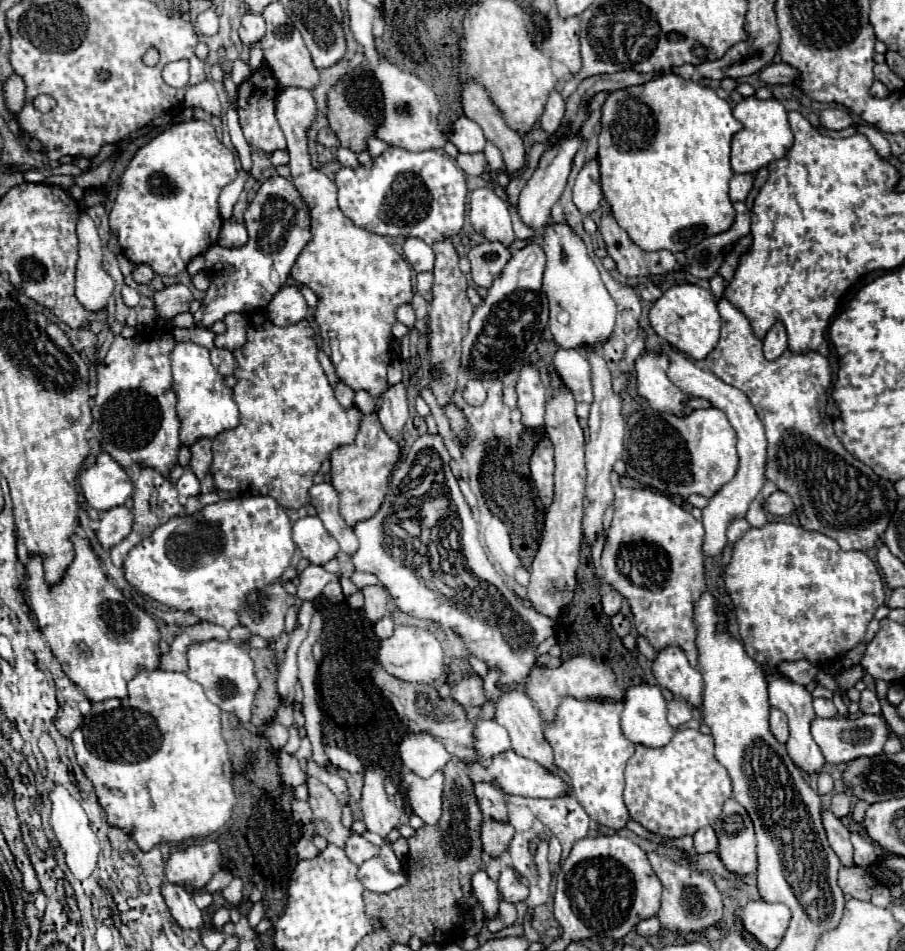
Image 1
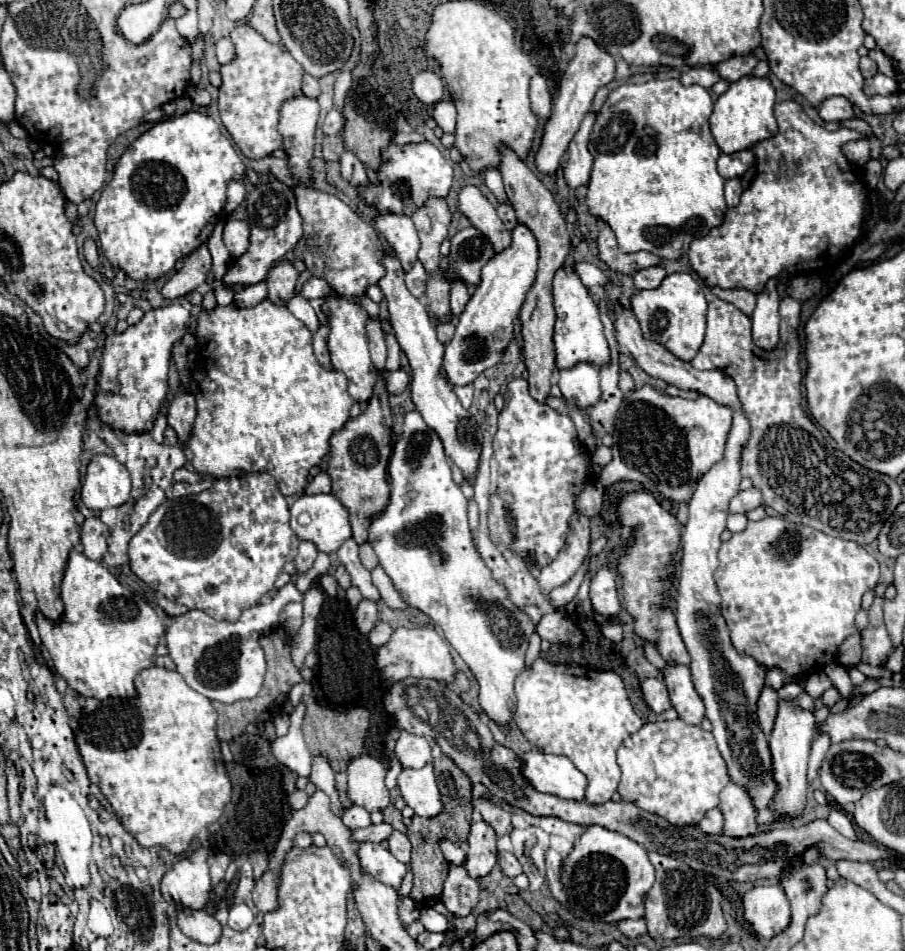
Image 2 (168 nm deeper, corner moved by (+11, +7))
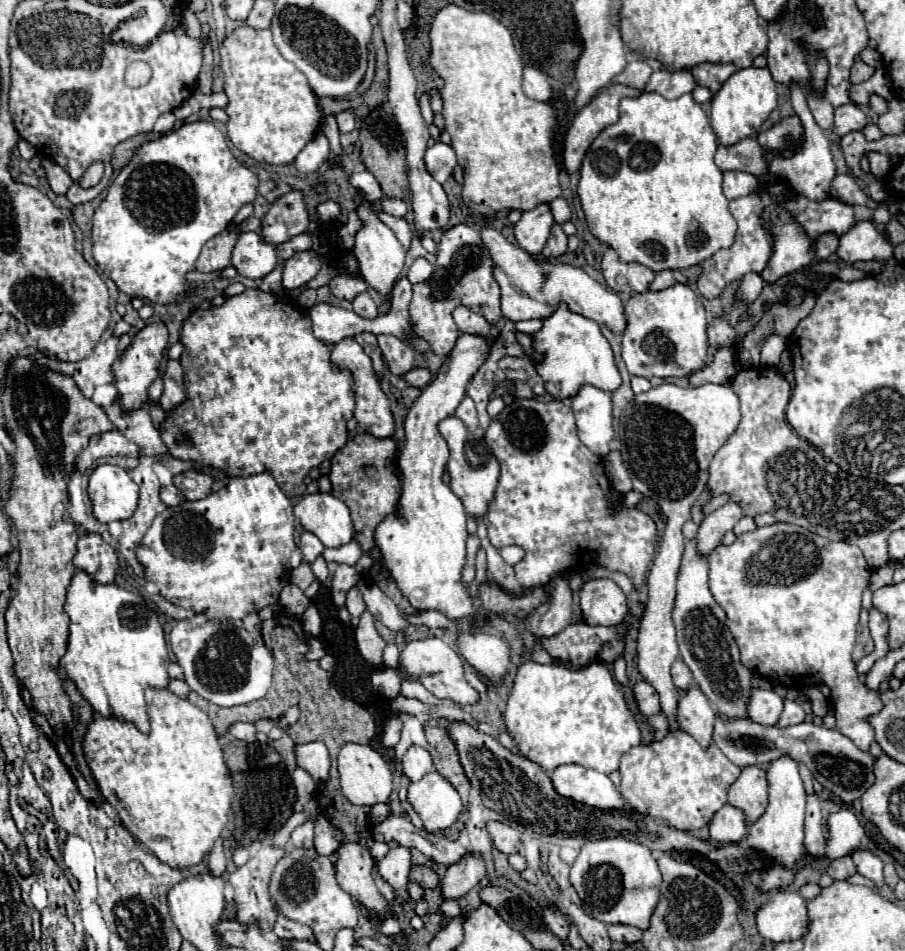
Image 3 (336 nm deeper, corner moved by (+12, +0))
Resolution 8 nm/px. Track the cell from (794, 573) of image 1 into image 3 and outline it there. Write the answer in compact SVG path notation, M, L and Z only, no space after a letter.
M776 523L770 527L756 527L750 533L738 535L736 541L732 545L718 545L718 549L714 549L714 553L710 555L710 591L716 599L716 603L726 611L726 625L740 649L740 661L744 667L748 667L752 673L758 673L766 679L770 679L772 683L780 683L786 687L792 685L828 685L830 687L830 705L834 709L834 717L836 717L836 731L840 731L842 735L846 735L856 747L860 747L862 751L868 751L870 743L874 741L874 729L868 723L870 715L876 715L884 705L880 701L878 691L868 689L860 679L858 673L854 669L854 661L852 661L852 649L856 643L856 627L858 627L858 615L860 615L860 599L862 599L862 591L868 587L870 581L870 567L866 565L866 559L862 557L862 551L856 545L850 545L846 541L830 541L826 537L820 537L816 533L810 533L808 529L802 529L798 525L788 525L788 523Z

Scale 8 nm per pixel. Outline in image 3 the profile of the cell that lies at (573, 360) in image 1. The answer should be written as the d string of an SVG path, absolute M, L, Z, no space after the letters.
M584 385L576 397L572 397L572 409L576 415L576 429L580 441L600 457L608 455L608 443L614 437L612 427L612 399L610 393L592 385Z

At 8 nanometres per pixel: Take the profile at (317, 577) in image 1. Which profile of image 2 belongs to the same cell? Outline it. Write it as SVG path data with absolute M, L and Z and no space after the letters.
M301 542L297 548L297 556L295 556L295 566L297 566L297 574L305 574L313 562L317 558L317 548L311 542Z

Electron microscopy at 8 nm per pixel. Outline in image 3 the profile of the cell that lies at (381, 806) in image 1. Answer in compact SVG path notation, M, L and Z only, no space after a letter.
M346 743L338 753L338 773L340 773L342 793L354 805L372 807L376 803L386 803L392 793L392 771L384 761L384 757L370 745Z

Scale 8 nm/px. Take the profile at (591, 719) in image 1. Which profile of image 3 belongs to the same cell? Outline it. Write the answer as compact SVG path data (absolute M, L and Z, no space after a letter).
M534 661L522 663L508 697L504 719L508 735L516 741L520 753L526 759L538 763L546 773L552 773L556 767L566 763L578 763L582 767L610 775L618 769L620 757L642 741L640 729L626 707L620 685L614 681L611 671L601 661L594 661L579 669L568 669L564 665L540 665Z

